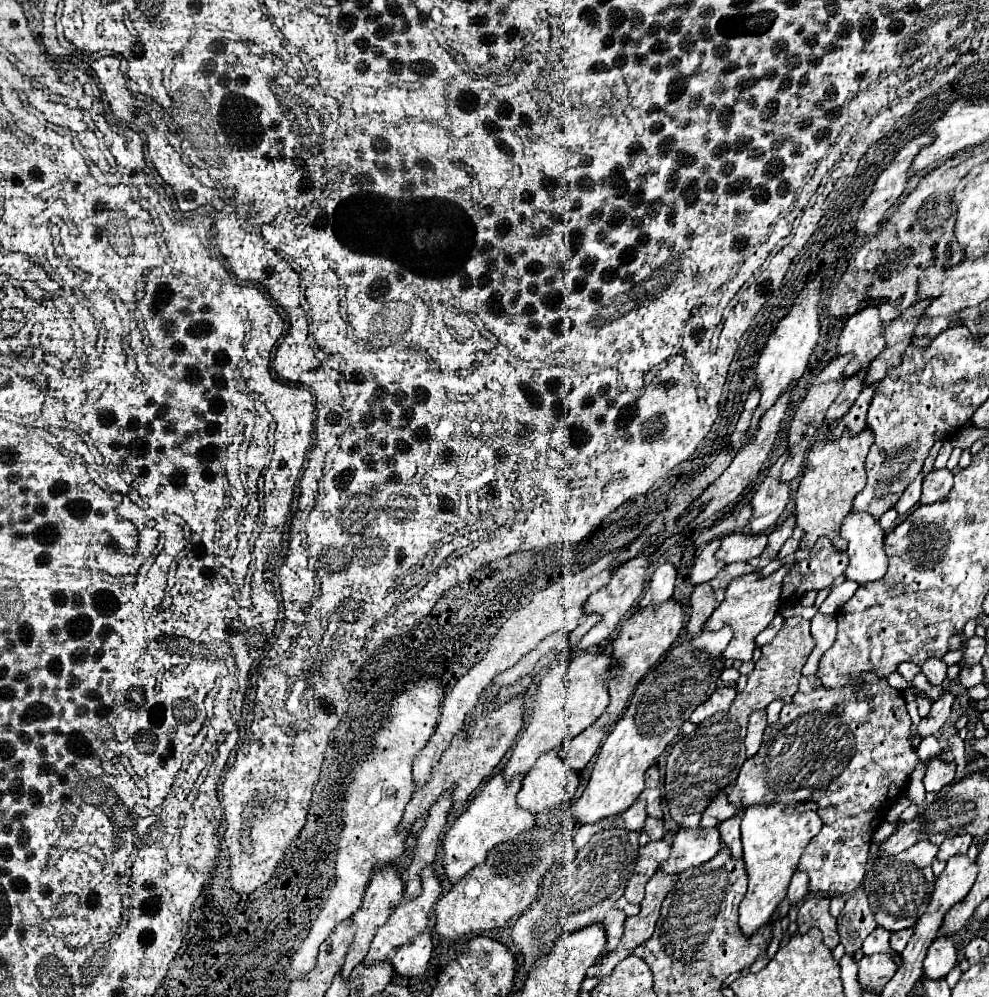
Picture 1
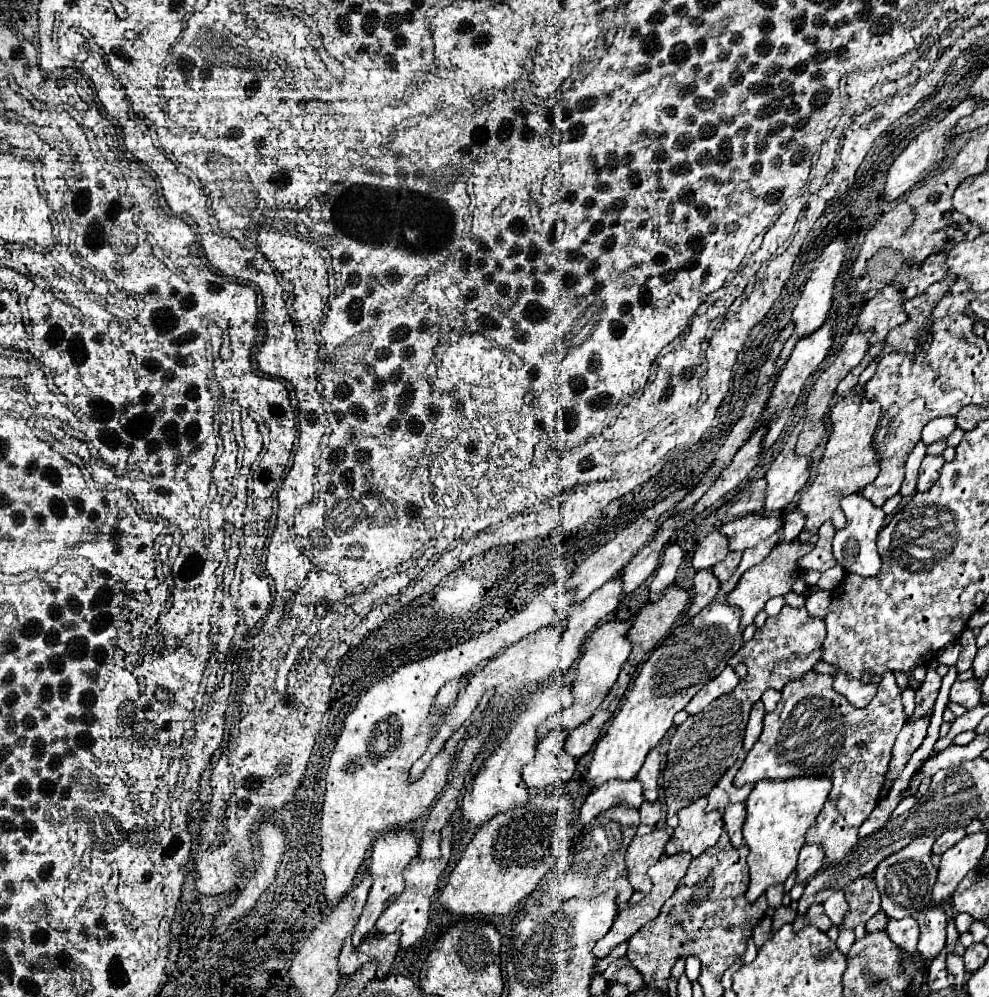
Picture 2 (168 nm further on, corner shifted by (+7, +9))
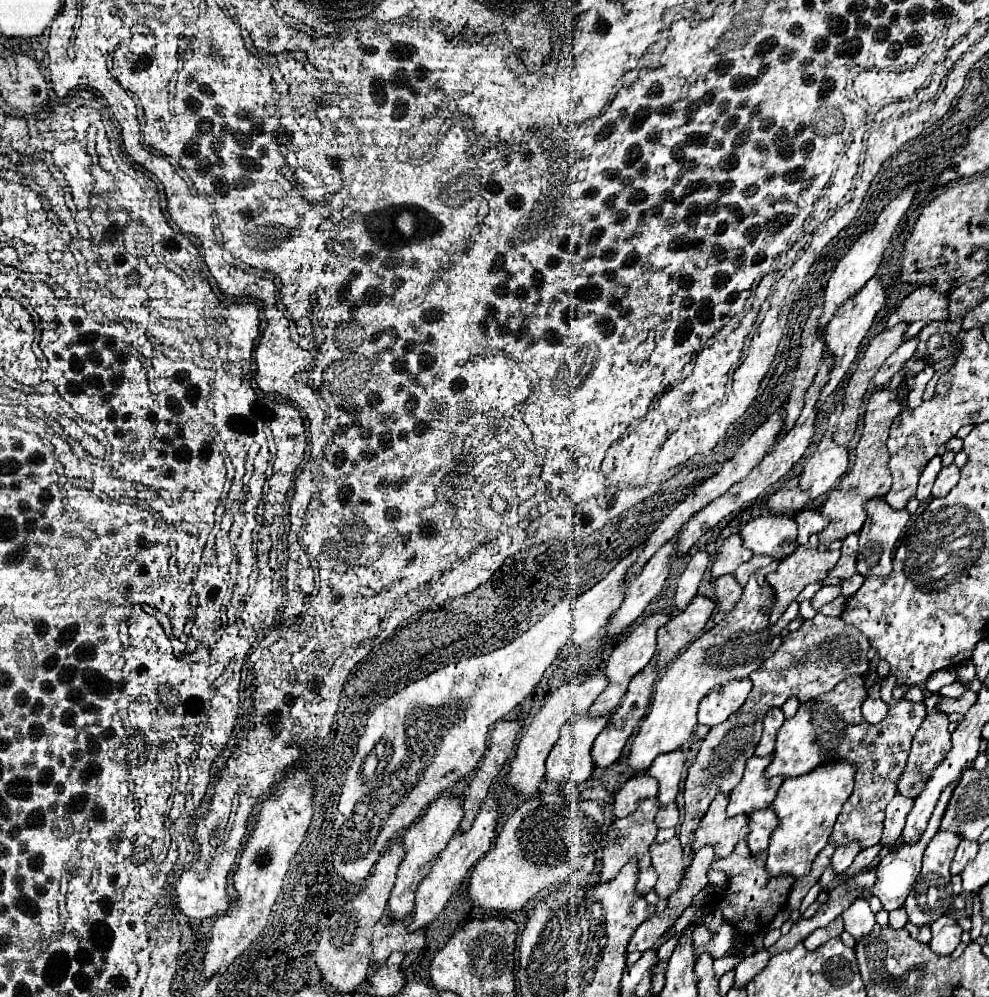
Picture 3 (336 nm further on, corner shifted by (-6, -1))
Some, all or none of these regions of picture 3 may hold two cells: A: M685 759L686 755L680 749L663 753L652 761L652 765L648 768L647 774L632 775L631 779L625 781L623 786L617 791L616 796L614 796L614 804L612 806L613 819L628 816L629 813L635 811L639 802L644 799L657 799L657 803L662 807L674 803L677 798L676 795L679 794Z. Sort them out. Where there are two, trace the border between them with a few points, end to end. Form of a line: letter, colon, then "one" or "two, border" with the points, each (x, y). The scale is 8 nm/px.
A: two, border (647, 774), (658, 784), (657, 798)

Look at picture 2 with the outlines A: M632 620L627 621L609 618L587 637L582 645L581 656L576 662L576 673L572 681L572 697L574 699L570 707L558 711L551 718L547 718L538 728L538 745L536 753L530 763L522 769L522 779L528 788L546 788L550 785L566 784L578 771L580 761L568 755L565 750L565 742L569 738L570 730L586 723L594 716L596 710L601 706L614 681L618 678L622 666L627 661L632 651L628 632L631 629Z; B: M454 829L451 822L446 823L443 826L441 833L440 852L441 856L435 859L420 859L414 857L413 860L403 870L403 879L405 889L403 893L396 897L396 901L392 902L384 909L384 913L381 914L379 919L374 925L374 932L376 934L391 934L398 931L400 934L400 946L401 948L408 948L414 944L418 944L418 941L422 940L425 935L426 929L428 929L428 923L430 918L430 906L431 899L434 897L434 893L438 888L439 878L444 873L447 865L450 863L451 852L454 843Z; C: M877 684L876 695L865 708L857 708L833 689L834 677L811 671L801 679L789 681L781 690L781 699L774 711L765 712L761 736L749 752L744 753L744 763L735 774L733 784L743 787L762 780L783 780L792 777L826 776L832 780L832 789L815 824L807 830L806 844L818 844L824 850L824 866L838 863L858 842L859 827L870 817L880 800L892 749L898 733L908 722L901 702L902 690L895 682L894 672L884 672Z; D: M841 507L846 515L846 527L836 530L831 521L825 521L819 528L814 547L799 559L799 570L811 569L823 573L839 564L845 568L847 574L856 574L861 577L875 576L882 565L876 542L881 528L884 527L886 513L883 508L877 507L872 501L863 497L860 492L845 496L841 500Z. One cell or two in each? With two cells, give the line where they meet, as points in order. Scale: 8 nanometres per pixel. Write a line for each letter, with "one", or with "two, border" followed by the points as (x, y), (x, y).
A: two, border (569, 730), (562, 726), (556, 726), (538, 740)
B: one
C: one
D: two, border (836, 530), (831, 547), (834, 559), (838, 563)

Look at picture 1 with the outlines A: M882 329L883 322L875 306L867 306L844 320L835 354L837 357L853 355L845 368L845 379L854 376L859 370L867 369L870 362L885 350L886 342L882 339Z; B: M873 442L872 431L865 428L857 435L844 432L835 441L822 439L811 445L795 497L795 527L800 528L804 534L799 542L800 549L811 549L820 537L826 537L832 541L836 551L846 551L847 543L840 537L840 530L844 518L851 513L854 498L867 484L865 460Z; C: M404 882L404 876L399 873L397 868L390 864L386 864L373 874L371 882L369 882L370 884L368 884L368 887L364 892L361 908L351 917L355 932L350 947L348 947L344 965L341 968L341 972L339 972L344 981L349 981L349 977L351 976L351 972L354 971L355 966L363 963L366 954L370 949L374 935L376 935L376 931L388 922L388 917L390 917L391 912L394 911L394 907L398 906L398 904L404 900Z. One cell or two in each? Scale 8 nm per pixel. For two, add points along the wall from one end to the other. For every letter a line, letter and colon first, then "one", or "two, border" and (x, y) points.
A: one
B: one
C: one

